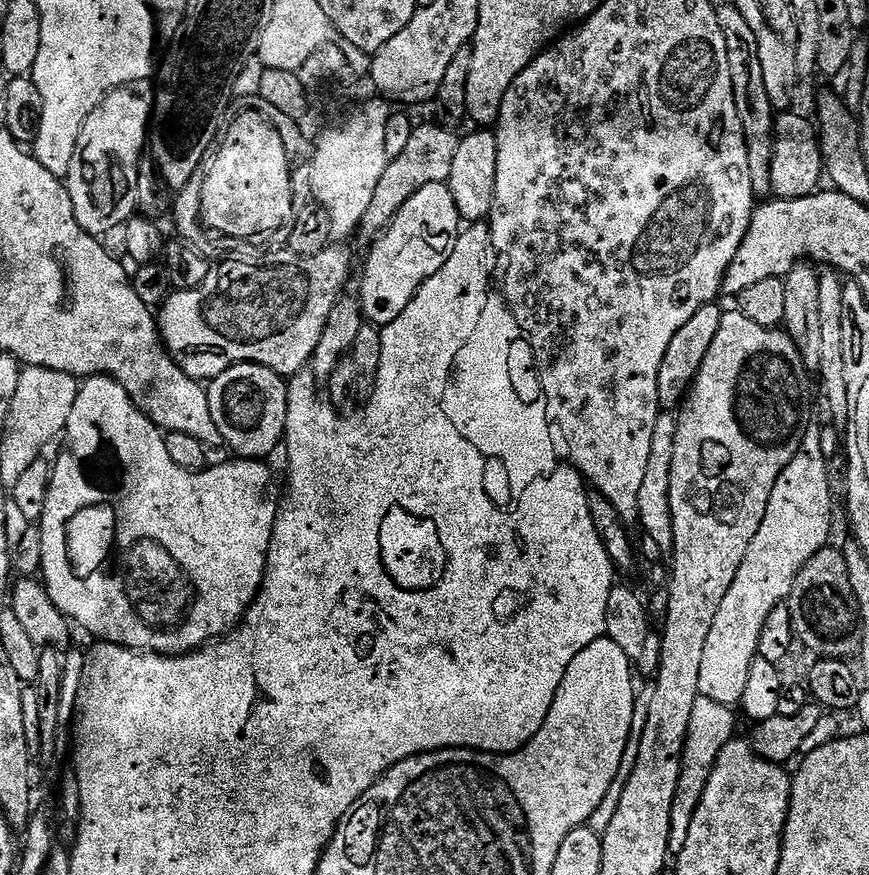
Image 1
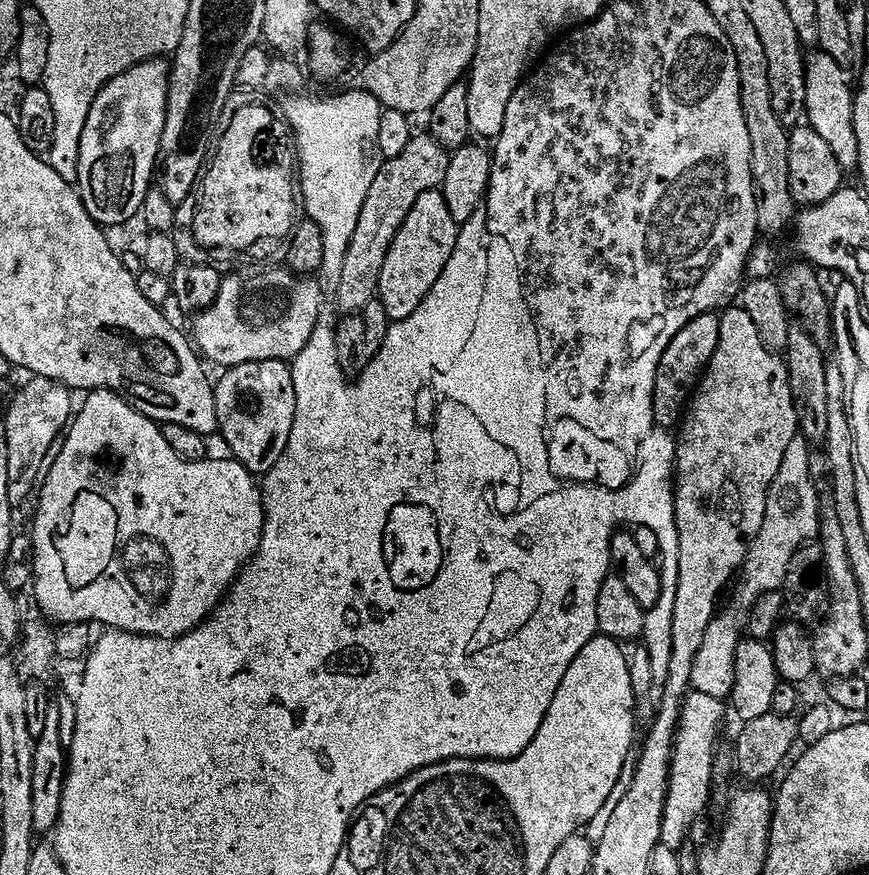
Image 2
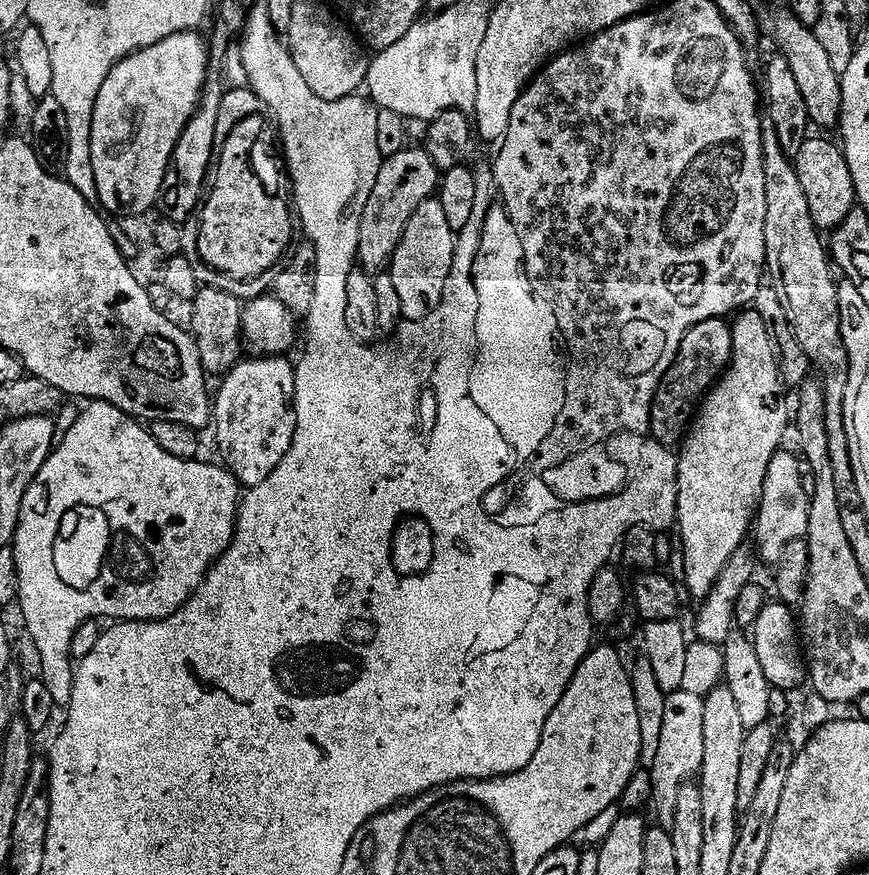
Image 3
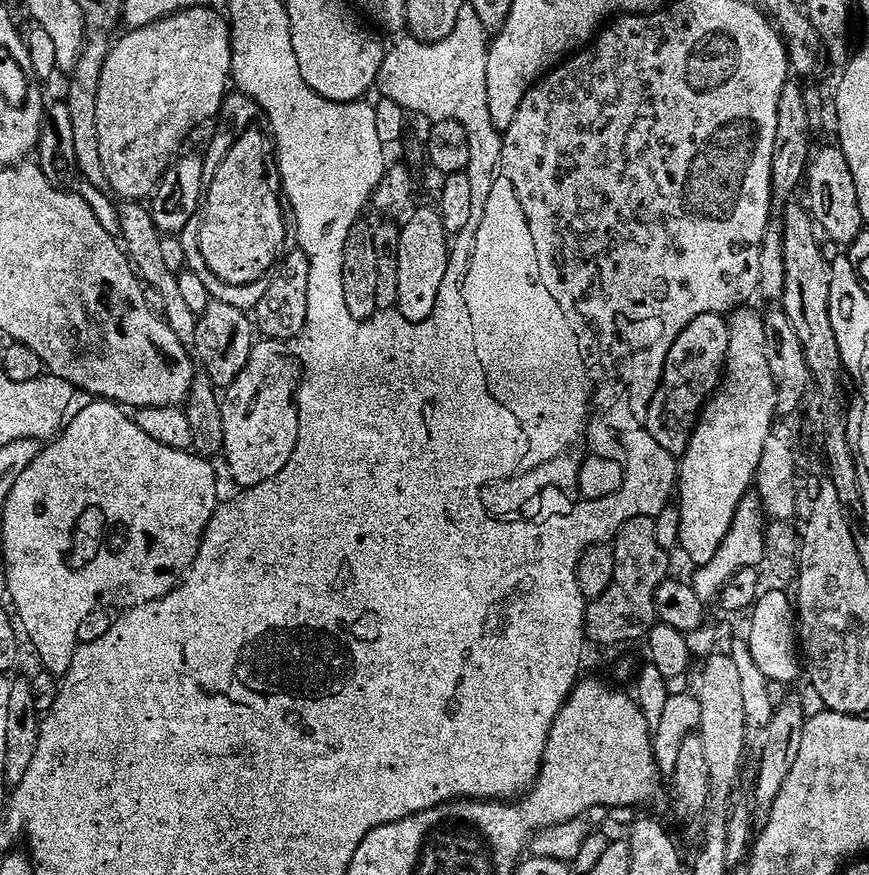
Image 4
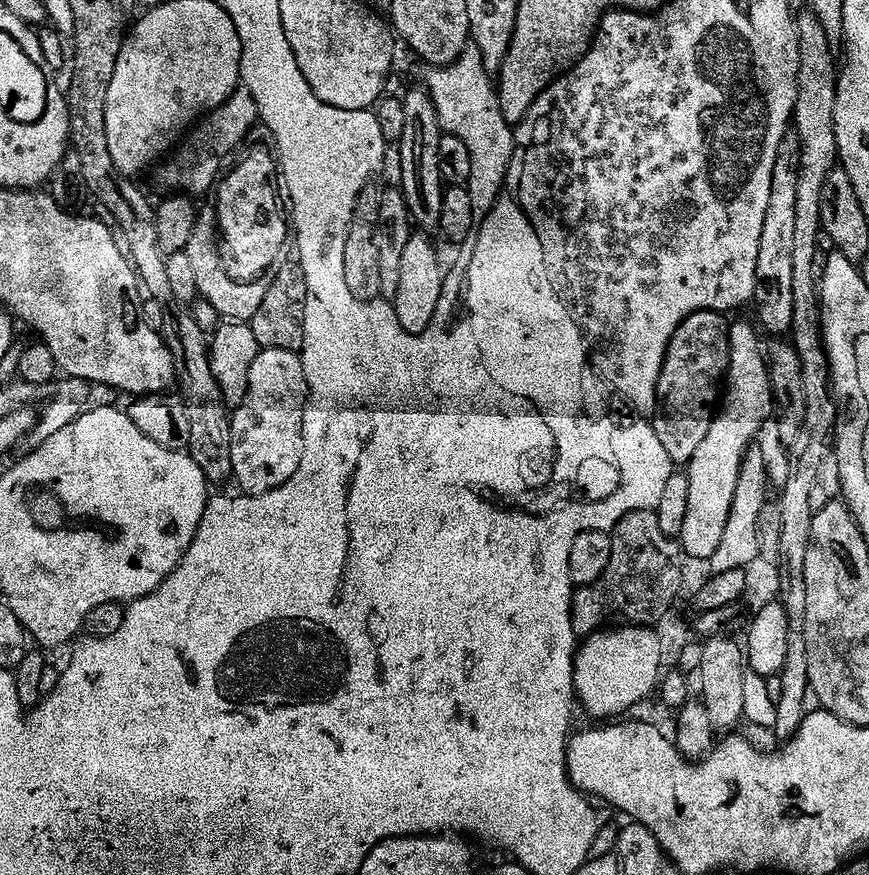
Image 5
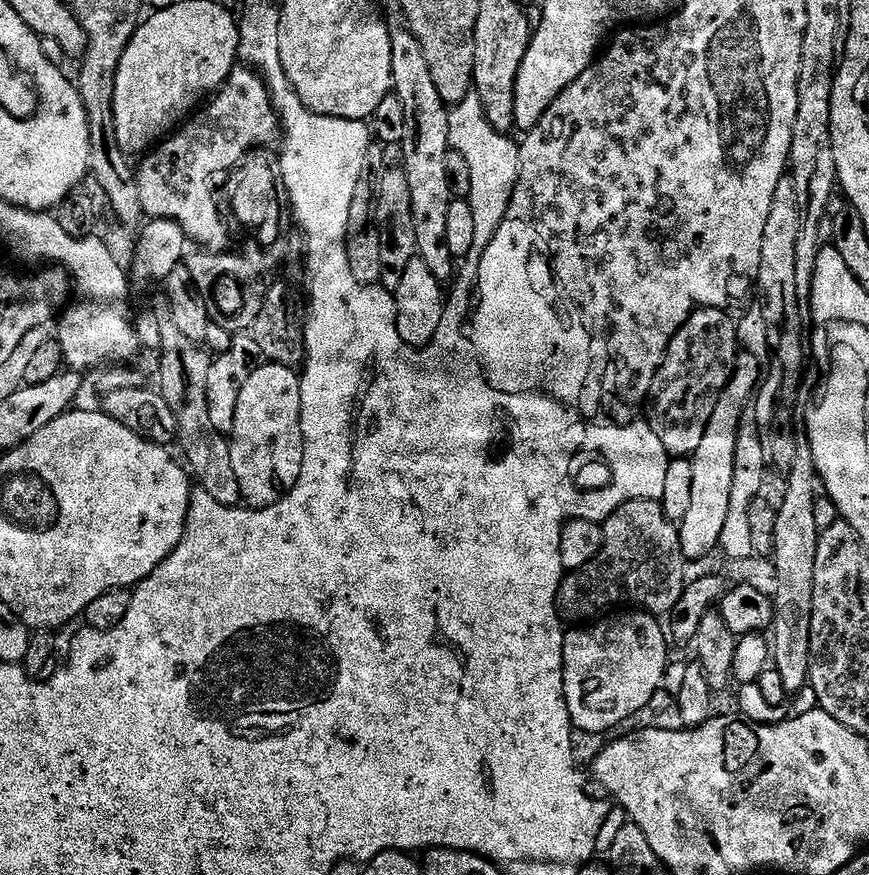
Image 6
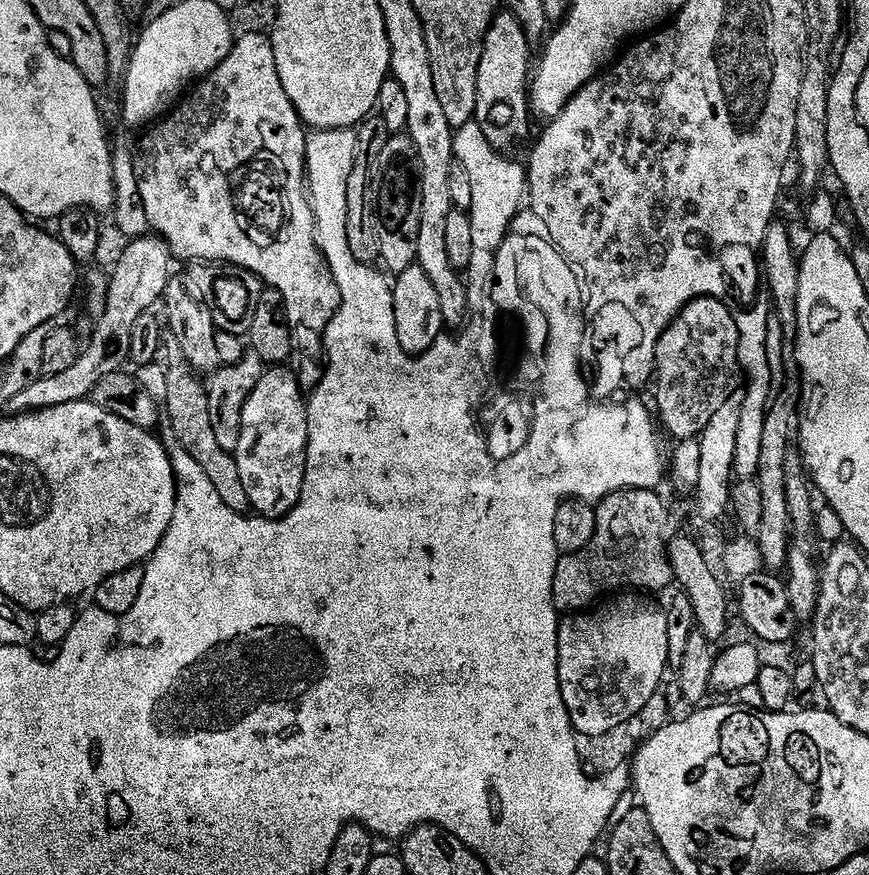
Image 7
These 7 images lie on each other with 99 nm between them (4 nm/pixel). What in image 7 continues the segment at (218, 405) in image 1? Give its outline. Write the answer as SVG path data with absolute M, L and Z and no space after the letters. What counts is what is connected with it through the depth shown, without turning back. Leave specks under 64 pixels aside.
M284 366L269 367L265 371L264 377L258 382L258 386L254 386L254 390L246 402L246 410L242 410L242 438L238 438L238 450L234 454L238 462L238 475L242 477L242 486L246 489L246 498L248 499L251 511L255 515L263 516L270 520L279 520L281 516L286 515L290 510L294 510L294 506L300 501L302 482L306 474L306 458L308 457L308 405L297 373L295 371L287 372L288 370Z

